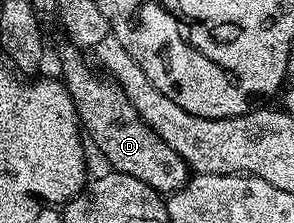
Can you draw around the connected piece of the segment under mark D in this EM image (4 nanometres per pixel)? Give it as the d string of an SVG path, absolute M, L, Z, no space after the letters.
M65 42L61 48L59 76L69 92L69 97L73 99L77 119L83 125L88 139L89 136L93 139L94 146L101 151L102 158L109 163L108 167L112 171L131 174L162 194L176 192L190 179L189 165L141 120L140 114L136 112L135 106L128 100L120 85L106 78L100 71L92 72L85 65L83 57L82 50L76 44Z

